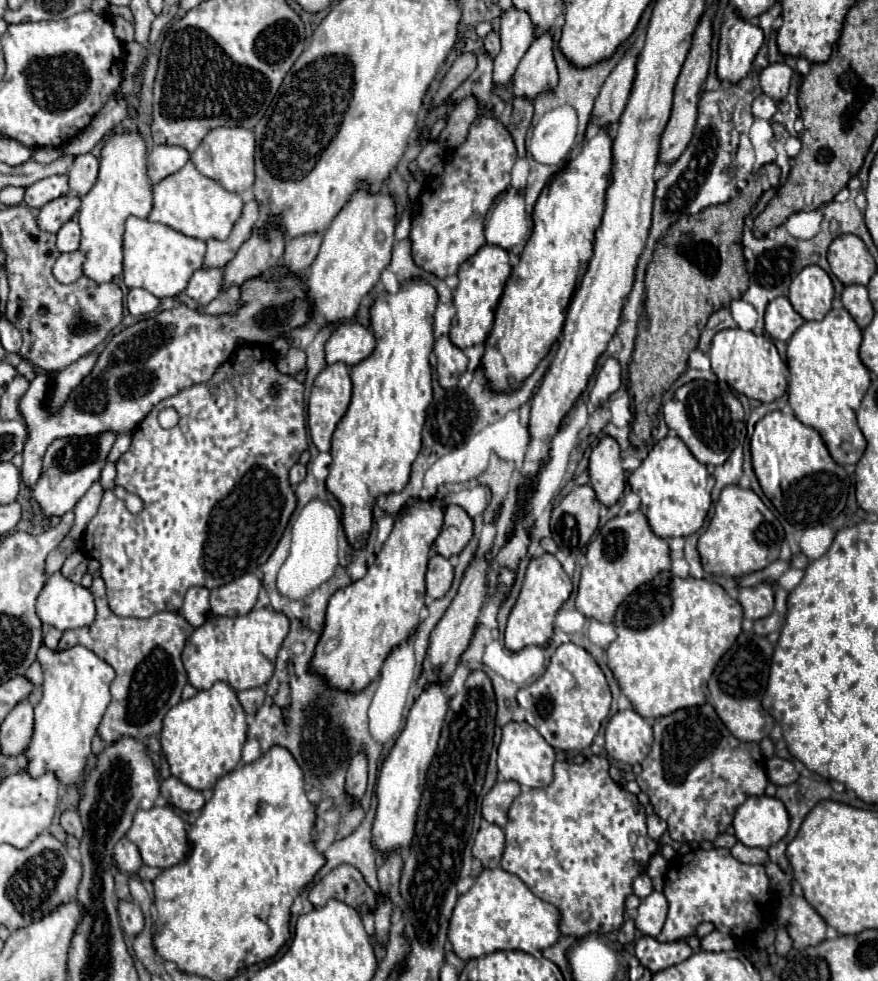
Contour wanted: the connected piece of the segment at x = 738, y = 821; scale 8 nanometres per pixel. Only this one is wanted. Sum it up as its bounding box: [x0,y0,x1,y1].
[734,796,788,848]

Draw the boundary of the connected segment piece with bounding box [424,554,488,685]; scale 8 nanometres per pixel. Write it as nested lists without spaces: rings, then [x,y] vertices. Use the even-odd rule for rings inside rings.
[[[486,554],[476,556],[474,562],[468,566],[462,582],[460,582],[456,598],[448,606],[444,618],[434,628],[432,638],[430,638],[430,646],[428,646],[428,656],[426,656],[426,662],[424,662],[424,674],[430,680],[427,681],[427,685],[430,682],[447,683],[452,678],[452,674],[454,674],[454,670],[456,670],[456,666],[458,666],[464,650],[468,648],[470,638],[474,634],[474,626],[478,624],[480,608],[482,608],[484,598],[486,598],[486,570],[488,570]]]

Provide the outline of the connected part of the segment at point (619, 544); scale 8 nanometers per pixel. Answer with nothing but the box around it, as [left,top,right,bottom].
[576,512,670,624]

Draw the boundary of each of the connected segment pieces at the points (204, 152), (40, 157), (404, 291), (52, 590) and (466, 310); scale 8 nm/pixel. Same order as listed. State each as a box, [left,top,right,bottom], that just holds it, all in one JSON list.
[[192,128,254,192],[32,148,62,164],[326,278,438,548],[36,572,96,630],[450,244,510,348]]

